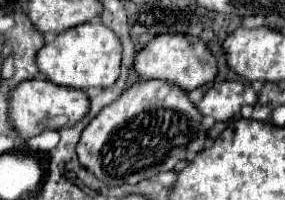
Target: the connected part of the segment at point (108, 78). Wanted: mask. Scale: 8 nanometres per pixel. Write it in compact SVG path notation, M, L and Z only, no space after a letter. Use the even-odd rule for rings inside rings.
M94 19L84 25L72 27L58 37L52 37L36 57L40 73L48 77L48 81L56 85L66 85L74 89L90 89L90 87L110 87L120 77L122 63L122 43L120 37L108 29L102 21Z

